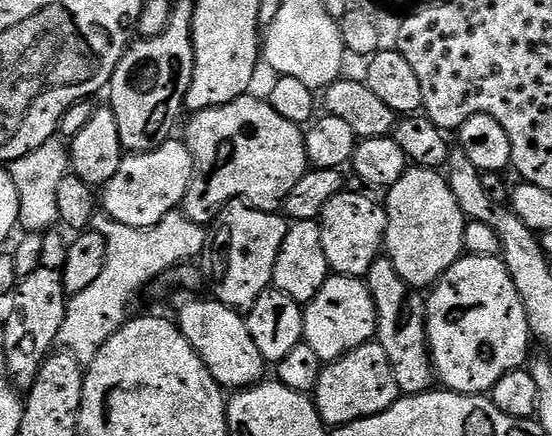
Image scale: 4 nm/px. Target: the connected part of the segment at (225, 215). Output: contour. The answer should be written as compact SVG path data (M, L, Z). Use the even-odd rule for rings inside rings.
M242 200L225 205L210 225L207 246L201 257L211 283L210 295L240 314L250 312L260 294L272 287L277 254L281 242L285 242L288 227L288 221L278 211L262 212Z

